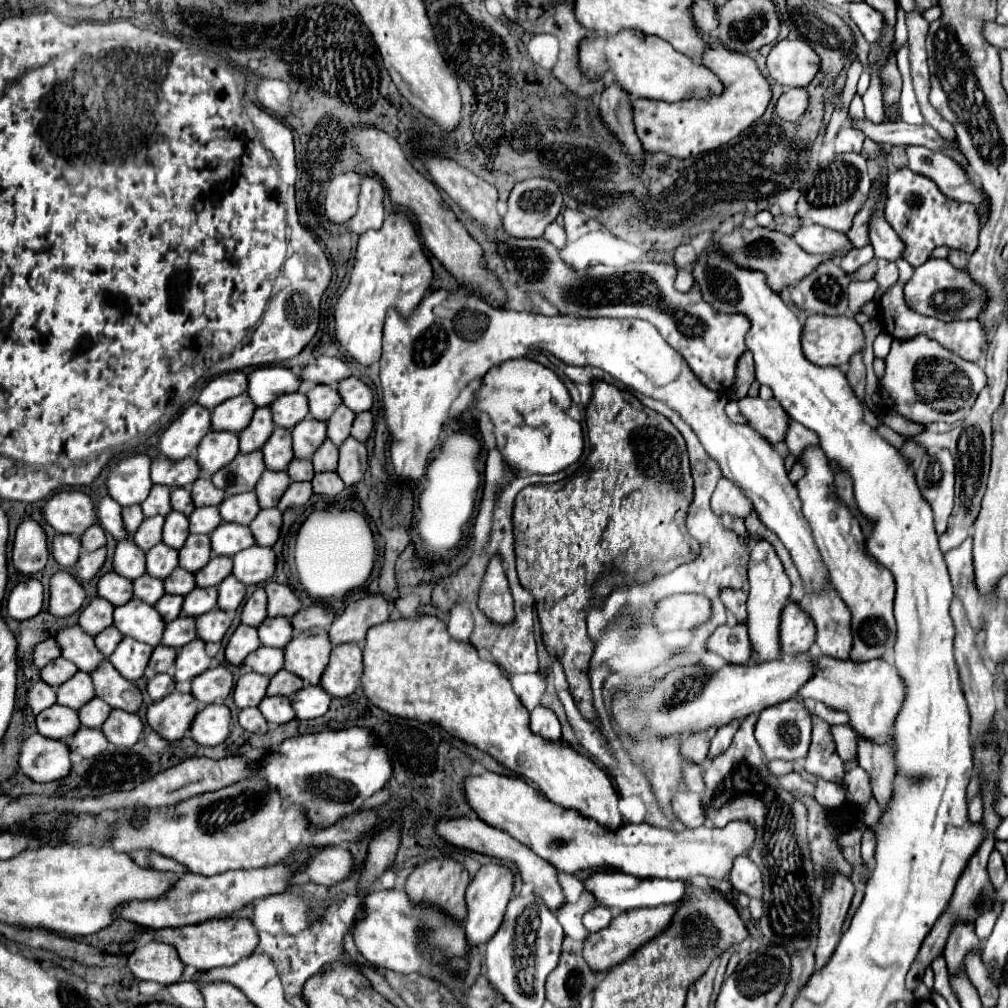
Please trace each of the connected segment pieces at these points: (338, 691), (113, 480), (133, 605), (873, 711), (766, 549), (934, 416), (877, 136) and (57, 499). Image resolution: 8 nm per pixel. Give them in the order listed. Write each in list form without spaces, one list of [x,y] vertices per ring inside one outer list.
[[[341,644],[331,652],[331,662],[321,676],[321,688],[325,688],[331,696],[345,698],[351,696],[363,672],[363,652],[357,644]]]
[[[145,454],[129,456],[115,464],[107,476],[109,496],[121,506],[145,502],[145,496],[149,496],[149,488],[153,488],[149,468],[151,460]]]
[[[133,598],[127,604],[115,608],[115,628],[123,636],[131,636],[139,642],[157,648],[161,644],[165,620],[159,616],[155,606],[149,606],[143,600]]]
[[[821,656],[817,658],[817,674],[799,690],[799,696],[803,700],[813,698],[817,702],[823,702],[831,710],[847,712],[849,726],[861,738],[871,740],[873,744],[895,746],[893,720],[901,710],[901,700],[905,700],[905,682],[901,676],[897,676],[897,668],[893,668],[893,664],[881,658],[853,662],[851,658],[837,660],[831,656]]]
[[[766,540],[758,541],[750,551],[749,558],[749,600],[747,600],[747,628],[749,628],[749,638],[755,648],[753,660],[755,662],[767,662],[767,660],[777,660],[781,656],[781,644],[779,644],[779,622],[781,622],[781,610],[785,602],[789,600],[789,578],[783,570],[783,564],[777,556],[773,546]]]
[[[919,334],[909,340],[893,340],[891,352],[885,358],[885,376],[879,382],[879,392],[885,392],[893,404],[893,412],[905,418],[927,424],[927,422],[947,422],[953,424],[963,420],[973,408],[981,388],[985,388],[985,372],[963,360],[961,356],[949,352],[935,340]]]
[[[847,116],[847,124],[861,130],[867,138],[883,144],[897,144],[897,146],[925,146],[929,150],[941,150],[943,146],[957,144],[955,140],[941,138],[929,124],[911,126],[907,122],[883,122],[873,124],[867,118],[855,120]]]
[[[77,490],[57,492],[51,500],[47,500],[43,516],[59,534],[69,534],[77,538],[81,536],[81,532],[85,532],[85,528],[97,522],[91,498]]]

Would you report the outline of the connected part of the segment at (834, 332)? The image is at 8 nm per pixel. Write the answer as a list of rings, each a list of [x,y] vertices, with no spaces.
[[[811,314],[805,318],[803,334],[801,334],[801,346],[807,360],[811,360],[817,366],[845,366],[849,358],[863,348],[863,330],[861,326],[849,318],[849,316],[823,316],[823,314]]]

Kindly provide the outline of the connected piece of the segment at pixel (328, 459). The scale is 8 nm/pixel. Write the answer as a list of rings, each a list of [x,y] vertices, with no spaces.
[[[325,440],[325,444],[313,456],[315,472],[331,472],[331,470],[335,472],[337,470],[337,460],[339,460],[337,446],[333,446],[331,440]]]

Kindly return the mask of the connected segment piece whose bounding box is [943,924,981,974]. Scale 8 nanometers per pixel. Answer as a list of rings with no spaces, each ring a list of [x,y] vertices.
[[[957,924],[953,932],[949,932],[949,940],[945,944],[945,960],[949,966],[949,974],[955,974],[965,964],[965,954],[971,950],[977,950],[981,946],[981,940],[975,934],[975,924]]]

